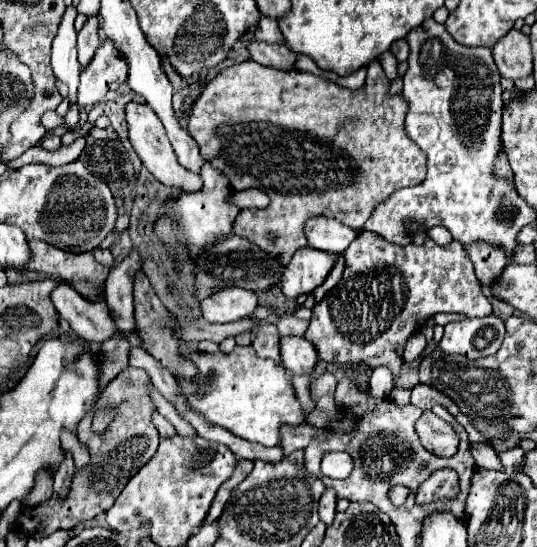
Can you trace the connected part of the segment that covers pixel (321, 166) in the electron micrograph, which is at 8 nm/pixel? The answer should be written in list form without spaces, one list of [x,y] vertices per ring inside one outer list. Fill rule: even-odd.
[[[248,60],[248,62],[242,62],[242,64],[234,64],[230,68],[224,68],[208,86],[206,90],[200,94],[200,98],[196,100],[194,108],[192,108],[192,116],[190,116],[190,124],[188,124],[188,132],[190,136],[198,142],[200,146],[200,154],[204,160],[212,160],[214,168],[218,168],[220,172],[224,172],[230,182],[232,182],[232,188],[236,190],[248,190],[248,188],[258,188],[262,192],[266,192],[270,196],[270,206],[266,210],[242,210],[238,216],[236,216],[236,222],[234,222],[234,234],[242,236],[242,238],[250,238],[254,240],[254,244],[258,244],[260,248],[266,248],[266,252],[282,252],[282,260],[288,260],[292,258],[294,250],[306,246],[306,236],[302,232],[304,228],[304,222],[310,218],[310,216],[318,216],[318,214],[324,214],[324,216],[330,216],[330,218],[336,218],[336,220],[342,220],[346,224],[350,224],[352,228],[362,228],[364,222],[370,218],[370,214],[376,210],[376,206],[386,200],[390,194],[394,194],[396,190],[400,188],[406,188],[406,186],[416,186],[424,180],[426,176],[426,168],[424,168],[424,156],[422,152],[418,150],[418,146],[414,146],[406,132],[404,132],[404,118],[406,118],[406,100],[402,96],[390,96],[384,92],[384,80],[386,74],[380,66],[378,60],[370,62],[368,64],[368,78],[366,78],[366,84],[358,90],[350,90],[350,88],[344,88],[344,86],[338,86],[334,84],[332,80],[324,78],[324,76],[314,76],[314,74],[308,74],[308,72],[282,72],[282,70],[276,70],[276,68],[268,68],[268,66],[262,66],[254,60]]]

